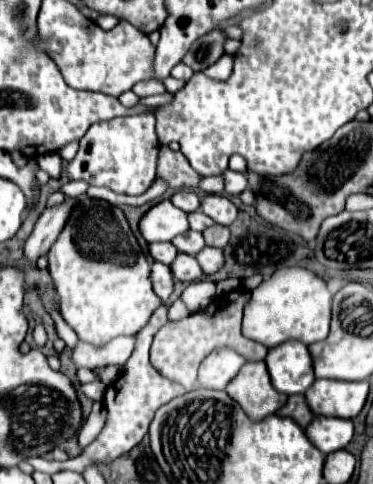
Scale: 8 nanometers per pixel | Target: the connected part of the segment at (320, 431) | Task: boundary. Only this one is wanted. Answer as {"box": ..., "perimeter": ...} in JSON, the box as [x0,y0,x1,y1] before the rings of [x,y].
{"box":[305,416,353,452],"perimeter":[[[315,416],[313,422],[305,430],[309,440],[323,452],[337,452],[343,450],[353,438],[353,422],[345,418],[327,418]]]}

